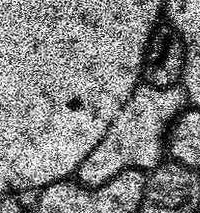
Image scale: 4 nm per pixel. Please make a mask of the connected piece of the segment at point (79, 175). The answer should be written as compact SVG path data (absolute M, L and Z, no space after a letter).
M142 82L120 106L120 114L112 118L112 126L108 126L108 134L100 138L96 150L80 162L76 173L77 183L85 188L95 188L108 182L108 178L116 178L125 168L141 168L153 170L163 163L164 153L168 148L170 126L174 119L184 110L184 93L181 87L161 88Z

